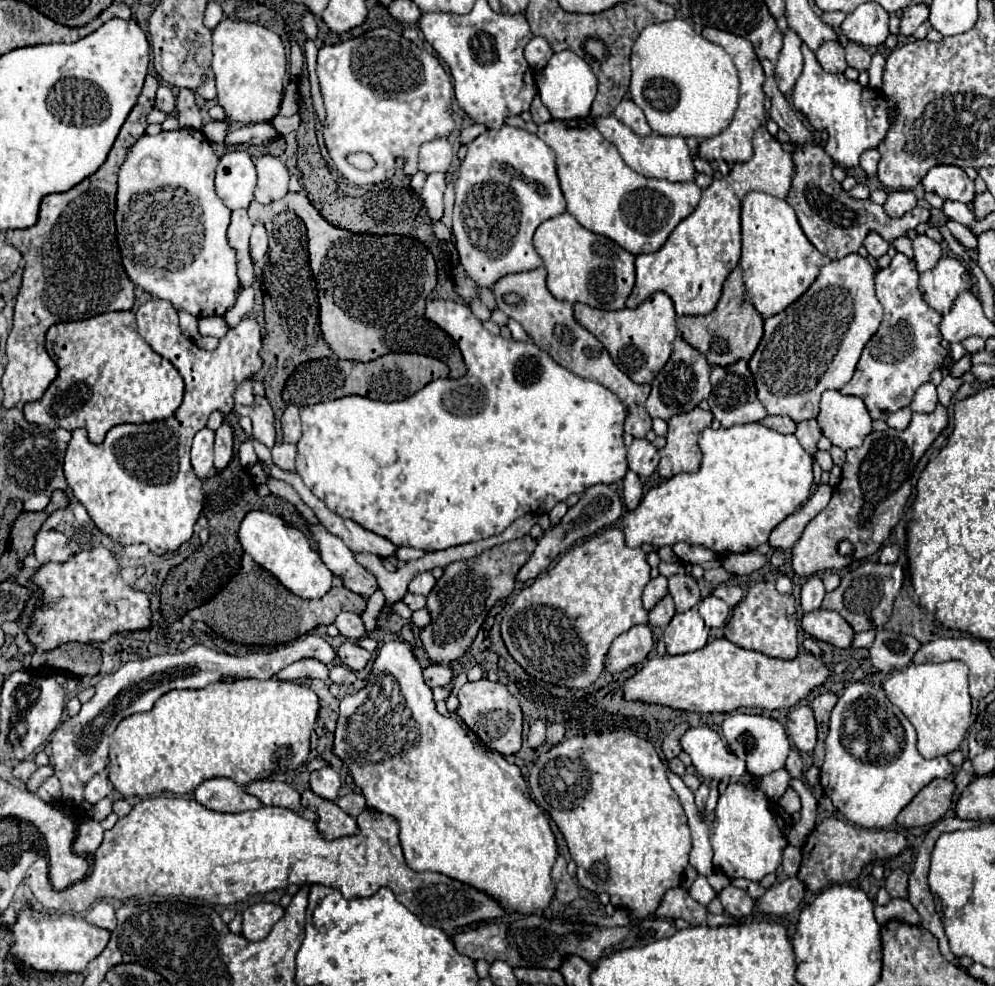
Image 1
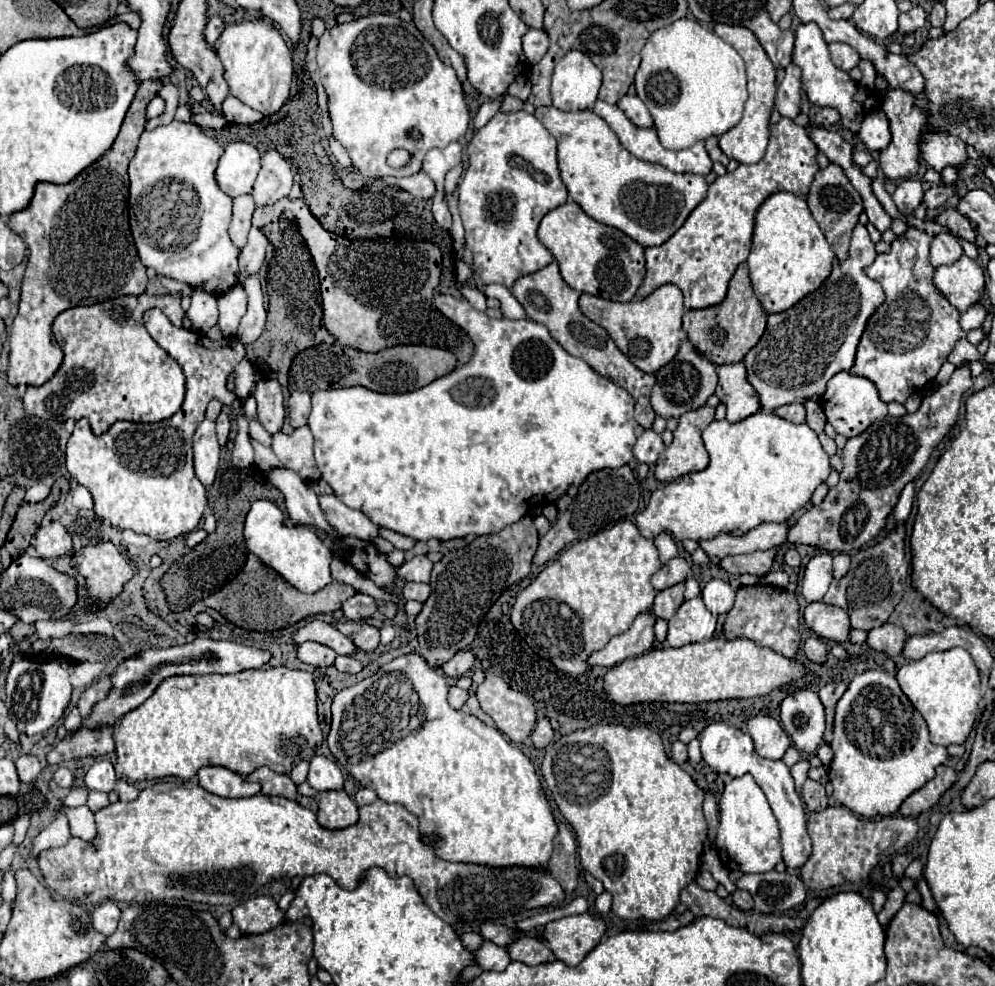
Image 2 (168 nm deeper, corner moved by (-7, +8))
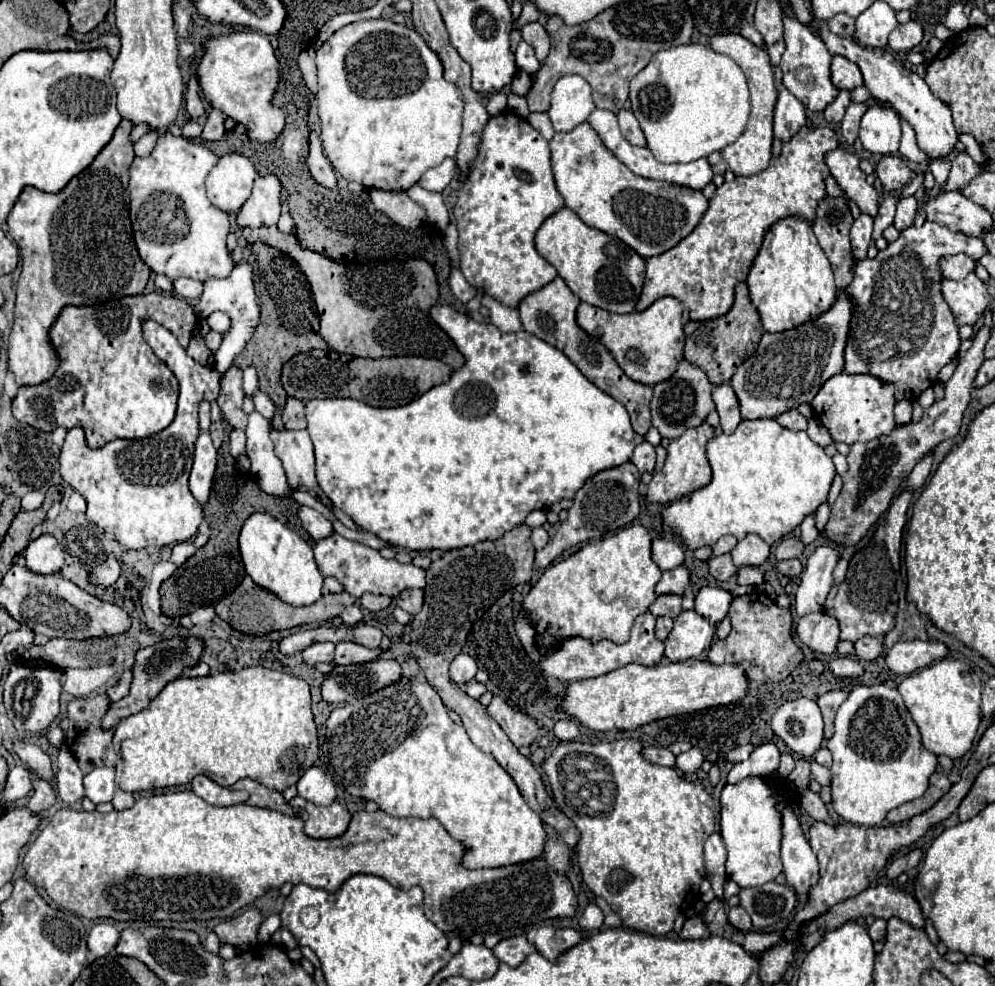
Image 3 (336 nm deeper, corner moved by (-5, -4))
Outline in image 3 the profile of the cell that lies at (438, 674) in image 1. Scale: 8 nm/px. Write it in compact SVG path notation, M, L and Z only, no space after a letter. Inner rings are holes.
M466 653L456 655L454 661L452 661L452 665L450 665L450 677L460 687L464 687L468 681L472 681L474 675L476 675L476 671L478 671L476 661L470 655L466 655Z

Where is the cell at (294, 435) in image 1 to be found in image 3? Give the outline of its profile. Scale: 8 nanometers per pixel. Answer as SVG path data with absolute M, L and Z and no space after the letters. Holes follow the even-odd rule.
M288 397L284 411L282 411L282 421L286 429L306 429L306 417L304 417L304 401Z

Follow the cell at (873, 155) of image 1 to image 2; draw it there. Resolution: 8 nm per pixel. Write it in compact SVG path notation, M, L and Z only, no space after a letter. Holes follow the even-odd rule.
M882 111L870 113L870 117L866 117L866 121L862 123L858 137L868 147L870 153L878 153L886 149L890 143L890 127L888 127L886 115Z

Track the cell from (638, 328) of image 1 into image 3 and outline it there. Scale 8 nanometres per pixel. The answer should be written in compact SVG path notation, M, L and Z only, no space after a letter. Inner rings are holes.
M662 297L642 313L616 315L600 307L580 303L576 311L576 323L614 355L620 369L638 383L656 385L666 381L676 371L678 361L683 359L685 337L682 324L682 303L674 297Z

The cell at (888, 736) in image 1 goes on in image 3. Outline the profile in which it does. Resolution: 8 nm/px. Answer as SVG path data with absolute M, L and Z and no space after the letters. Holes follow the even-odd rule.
M882 683L878 685L862 685L856 687L848 699L840 705L834 721L834 735L826 743L826 747L832 753L832 805L834 811L848 823L854 825L880 825L888 811L924 795L924 789L928 787L928 777L934 773L938 761L936 755L926 751L920 741L920 733L916 723L912 721L898 689L890 689Z

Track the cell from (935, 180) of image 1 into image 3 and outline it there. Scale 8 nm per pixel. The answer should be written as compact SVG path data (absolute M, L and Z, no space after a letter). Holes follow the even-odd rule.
M814 21L814 29L818 29L822 33L822 41L832 55L844 55L846 59L854 61L860 67L860 71L864 75L864 85L870 89L870 93L876 99L890 101L898 109L898 113L914 127L918 145L922 151L928 153L928 157L932 157L932 159L946 157L954 149L954 145L958 141L958 133L952 123L952 111L944 101L934 97L934 93L930 91L930 87L926 85L926 81L922 77L908 71L900 61L894 59L894 55L890 51L866 49L866 47L860 47L854 39L836 37L836 35L828 33L828 27L822 21Z

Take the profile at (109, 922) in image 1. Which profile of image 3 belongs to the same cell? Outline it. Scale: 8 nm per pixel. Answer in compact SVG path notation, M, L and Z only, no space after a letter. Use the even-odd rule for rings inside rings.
M98 923L92 927L88 935L88 949L92 951L92 955L104 957L116 947L118 939L120 939L120 933L116 931L116 927L112 927L110 923Z

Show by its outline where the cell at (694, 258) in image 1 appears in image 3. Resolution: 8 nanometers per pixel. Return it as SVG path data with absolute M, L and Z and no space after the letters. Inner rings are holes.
M804 127L784 143L780 157L772 157L768 169L718 187L698 227L670 251L646 259L646 279L636 311L644 311L656 299L670 295L684 305L686 321L726 315L734 303L734 287L746 281L768 229L784 217L814 221L816 207L826 197L824 179L830 171L824 157L832 149L838 149L834 129Z

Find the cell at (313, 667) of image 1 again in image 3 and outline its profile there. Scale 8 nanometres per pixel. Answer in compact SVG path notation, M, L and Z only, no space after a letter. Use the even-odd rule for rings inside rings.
M330 641L312 643L312 645L308 645L308 647L302 651L304 663L308 663L308 665L320 663L320 661L332 663L332 661L334 661L334 649L336 649L336 645L334 645L334 643L330 643Z

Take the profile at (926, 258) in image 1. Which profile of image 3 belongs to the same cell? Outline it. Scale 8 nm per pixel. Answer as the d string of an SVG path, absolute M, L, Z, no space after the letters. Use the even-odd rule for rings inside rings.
M958 253L958 255L952 255L952 257L940 259L940 267L942 267L944 277L954 279L954 281L962 281L970 271L974 271L976 261L970 259L968 255L964 255L964 253Z

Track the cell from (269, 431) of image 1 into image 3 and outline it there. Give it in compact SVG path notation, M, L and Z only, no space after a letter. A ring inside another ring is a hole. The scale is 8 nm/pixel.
M256 391L256 393L252 395L252 401L254 401L254 405L256 405L256 411L262 413L268 421L272 421L272 415L274 415L274 403L270 401L270 397L268 397L266 393L262 393L262 391Z

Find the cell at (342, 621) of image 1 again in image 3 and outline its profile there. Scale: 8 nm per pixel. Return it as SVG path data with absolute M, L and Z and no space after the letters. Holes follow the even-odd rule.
M354 603L354 605L350 605L350 607L346 607L344 611L342 611L342 621L344 621L344 625L348 625L348 627L352 627L352 625L356 625L356 623L360 623L362 621L362 607L358 605L358 603Z

